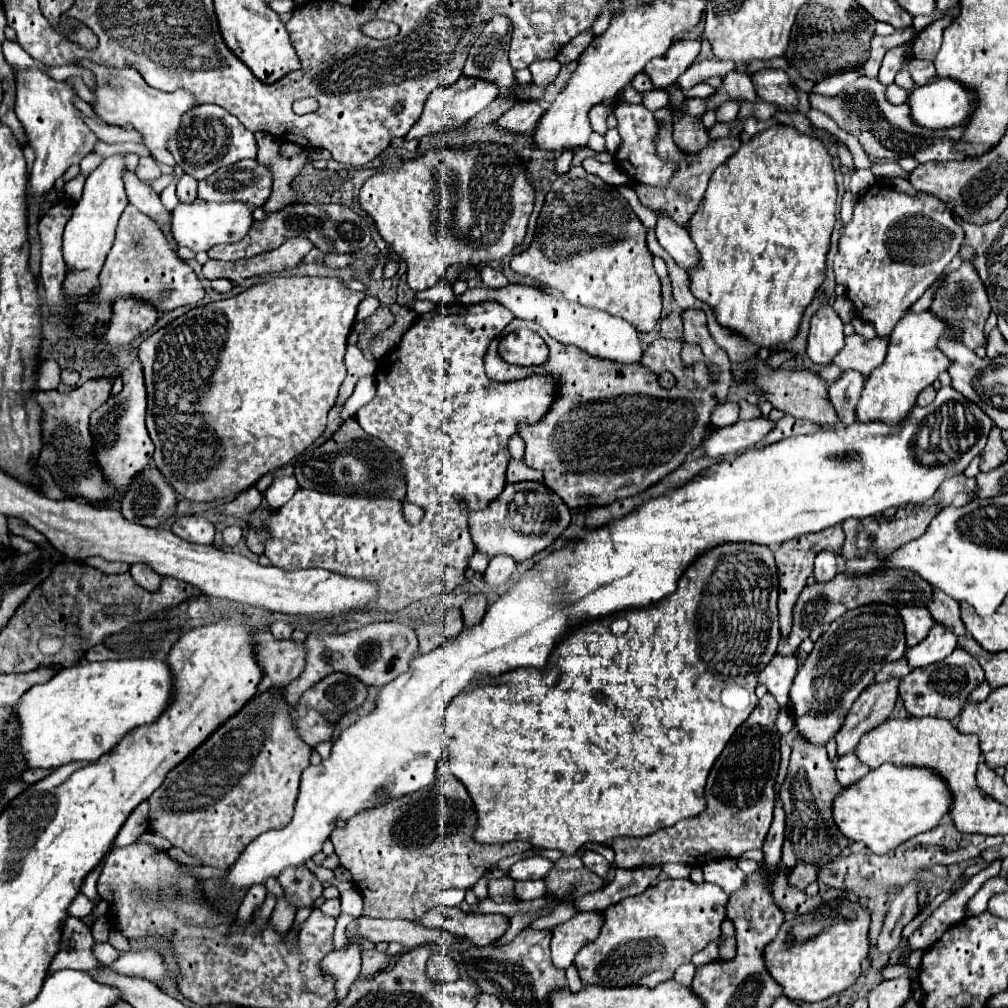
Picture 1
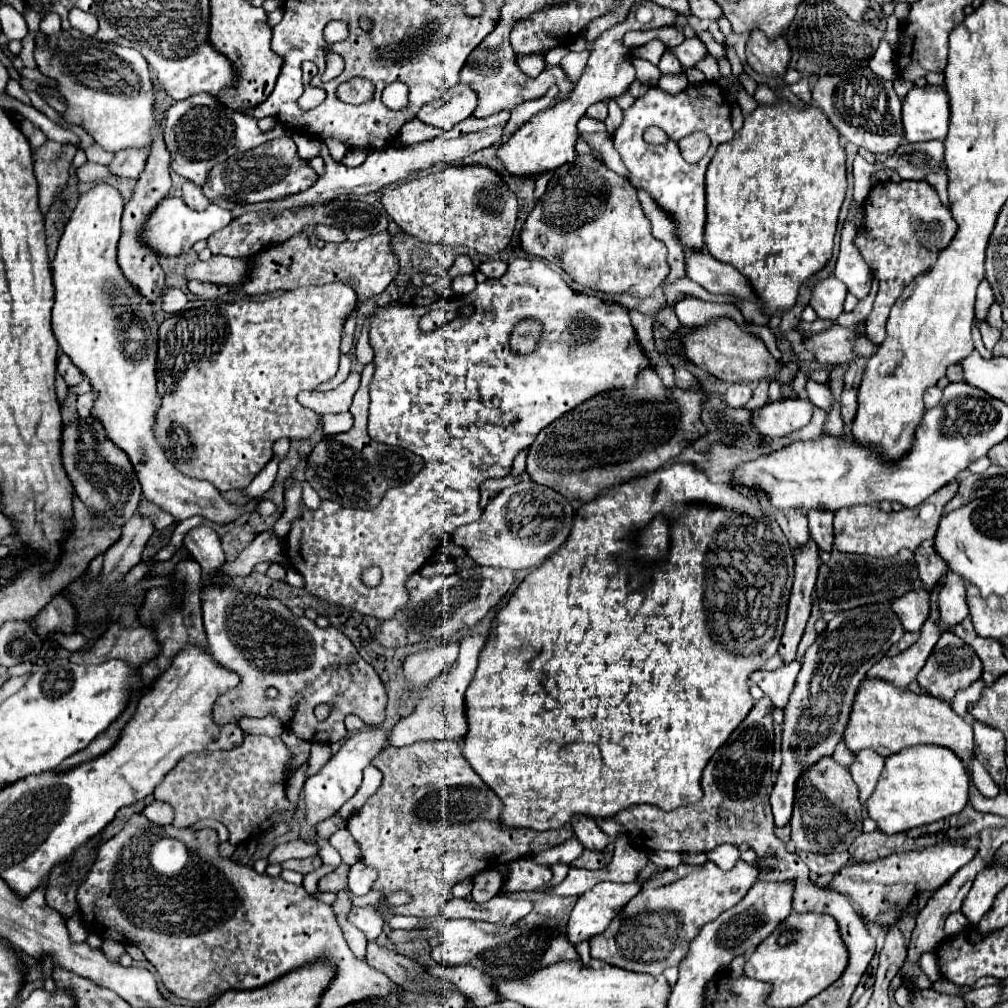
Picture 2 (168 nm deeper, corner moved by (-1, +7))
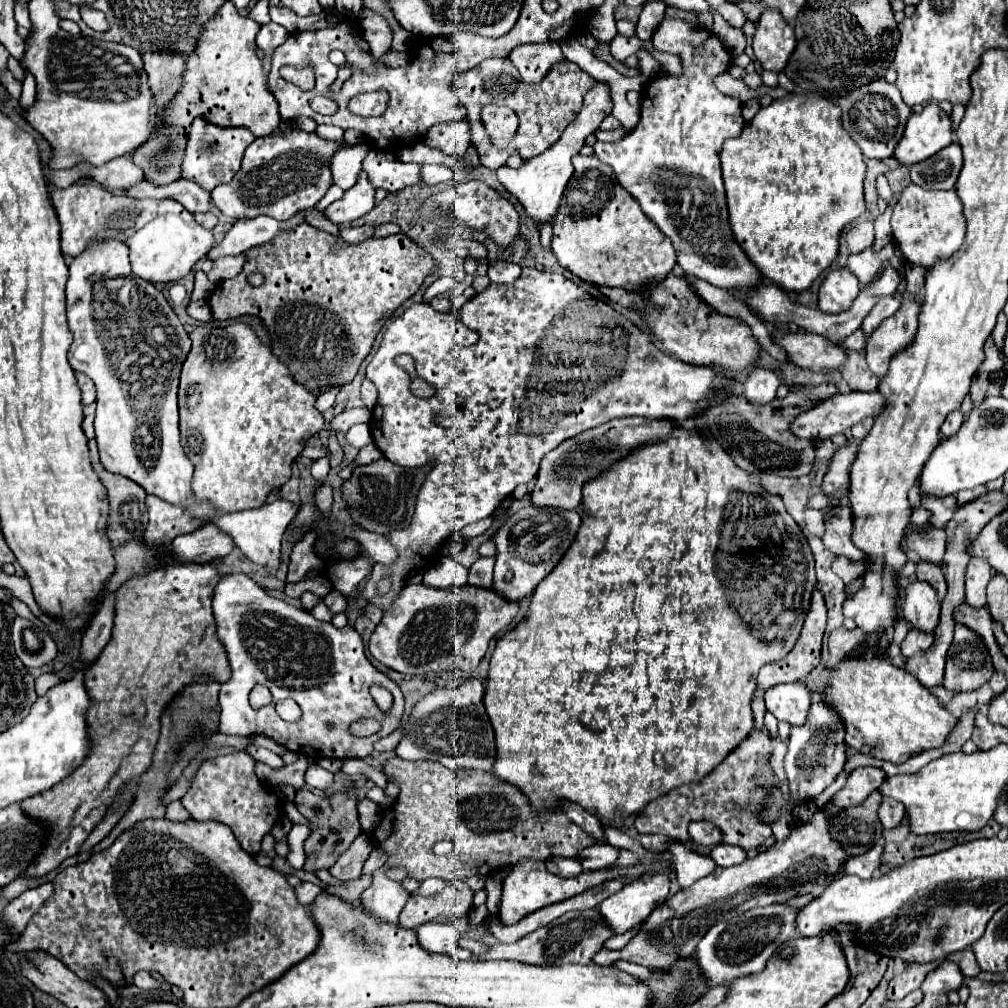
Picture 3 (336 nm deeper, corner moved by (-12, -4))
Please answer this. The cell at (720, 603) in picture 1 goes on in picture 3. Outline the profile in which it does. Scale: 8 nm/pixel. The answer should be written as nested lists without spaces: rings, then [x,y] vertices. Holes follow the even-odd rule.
[[[676,427],[668,439],[648,445],[616,463],[616,467],[596,477],[596,481],[592,479],[584,485],[582,499],[584,513],[576,541],[556,569],[536,587],[526,617],[496,643],[488,669],[484,707],[496,735],[496,761],[492,767],[496,777],[516,785],[536,813],[558,809],[568,801],[604,820],[613,811],[623,817],[635,815],[656,797],[690,781],[700,781],[700,777],[716,769],[750,735],[754,729],[750,699],[756,689],[756,673],[766,663],[782,661],[792,651],[816,587],[816,573],[810,547],[798,523],[786,513],[782,499],[768,495],[746,471],[736,467],[720,441],[702,439],[696,429]],[[716,549],[728,553],[728,569],[740,569],[736,573],[736,585],[728,585],[728,589],[716,579]]]

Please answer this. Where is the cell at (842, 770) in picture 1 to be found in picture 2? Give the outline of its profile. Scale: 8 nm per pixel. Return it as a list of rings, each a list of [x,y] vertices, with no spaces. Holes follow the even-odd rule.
[[[861,750],[855,756],[857,758],[855,758],[853,766],[849,768],[849,772],[851,772],[853,780],[857,782],[857,786],[861,790],[861,804],[865,804],[867,798],[873,794],[873,790],[877,786],[885,758],[881,760],[881,756],[873,750]]]

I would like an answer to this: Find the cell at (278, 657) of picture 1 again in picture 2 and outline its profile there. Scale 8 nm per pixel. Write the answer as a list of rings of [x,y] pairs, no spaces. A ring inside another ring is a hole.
[[[197,526],[185,536],[185,548],[191,552],[191,556],[201,564],[201,578],[203,578],[203,622],[205,622],[205,632],[209,640],[209,650],[211,656],[217,660],[219,666],[235,672],[241,682],[237,688],[229,690],[227,694],[221,694],[213,706],[213,720],[223,726],[231,724],[233,720],[241,718],[265,718],[265,716],[277,716],[281,724],[291,730],[297,738],[303,738],[307,742],[321,742],[321,744],[333,744],[339,742],[347,736],[345,730],[345,716],[353,714],[359,716],[367,726],[377,726],[385,722],[385,706],[387,706],[387,692],[385,686],[379,678],[379,674],[373,670],[371,664],[367,664],[353,642],[335,626],[319,628],[313,620],[307,616],[295,616],[283,602],[277,598],[265,598],[257,594],[243,594],[239,590],[229,588],[229,584],[219,584],[219,572],[221,566],[225,564],[225,554],[219,542],[219,536],[207,528],[207,526]],[[267,688],[277,688],[279,694],[277,698],[267,698],[265,690]],[[317,704],[333,704],[333,712],[327,720],[319,722],[313,716],[313,710]]]

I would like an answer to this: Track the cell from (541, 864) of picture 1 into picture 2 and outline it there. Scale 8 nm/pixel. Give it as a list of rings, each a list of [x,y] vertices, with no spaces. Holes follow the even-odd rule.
[[[565,840],[561,846],[555,846],[553,850],[547,850],[545,854],[535,854],[535,862],[539,864],[555,864],[555,862],[563,862],[563,864],[571,864],[575,858],[579,858],[583,854],[585,846],[577,840]]]

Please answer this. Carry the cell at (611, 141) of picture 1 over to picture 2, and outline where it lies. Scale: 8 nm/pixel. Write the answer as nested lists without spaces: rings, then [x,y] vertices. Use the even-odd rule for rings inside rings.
[[[609,102],[609,116],[605,120],[607,132],[613,134],[613,130],[621,124],[621,120],[623,120],[623,110],[617,106],[617,102]]]

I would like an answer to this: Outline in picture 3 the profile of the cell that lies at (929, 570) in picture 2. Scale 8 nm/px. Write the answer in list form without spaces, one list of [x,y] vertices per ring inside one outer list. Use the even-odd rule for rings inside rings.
[[[912,523],[908,525],[908,537],[906,543],[912,551],[920,555],[920,559],[928,561],[930,565],[942,565],[944,563],[944,553],[946,553],[946,533],[944,529],[936,527],[914,527]]]

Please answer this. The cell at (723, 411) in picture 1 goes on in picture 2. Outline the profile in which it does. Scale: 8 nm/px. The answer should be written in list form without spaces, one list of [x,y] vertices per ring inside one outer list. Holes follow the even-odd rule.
[[[747,382],[731,384],[729,390],[725,392],[725,400],[727,400],[729,406],[733,406],[733,408],[741,408],[741,406],[745,406],[745,404],[749,402],[751,392],[753,392],[753,388],[751,388],[751,384],[747,384]]]

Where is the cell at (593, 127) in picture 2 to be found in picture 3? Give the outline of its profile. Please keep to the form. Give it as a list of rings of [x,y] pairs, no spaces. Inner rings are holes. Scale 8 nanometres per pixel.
[[[620,127],[620,129],[616,129],[616,131],[596,131],[594,133],[596,135],[596,139],[598,141],[606,141],[606,143],[610,143],[610,141],[618,141],[618,139],[622,139],[624,135],[626,135],[626,131]]]

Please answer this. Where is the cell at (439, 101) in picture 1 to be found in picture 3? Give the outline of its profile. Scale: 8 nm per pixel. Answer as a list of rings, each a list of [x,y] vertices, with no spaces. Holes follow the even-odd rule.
[[[458,121],[458,123],[440,123],[434,125],[428,133],[424,141],[430,147],[442,149],[446,155],[456,155],[462,157],[466,153],[466,149],[470,147],[470,129],[468,129],[468,121]]]

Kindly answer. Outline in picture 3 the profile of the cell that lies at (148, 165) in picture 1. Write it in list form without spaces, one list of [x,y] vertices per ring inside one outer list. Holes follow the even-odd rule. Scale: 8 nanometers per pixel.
[[[118,157],[102,167],[94,167],[90,177],[106,189],[130,189],[144,181],[144,171],[130,157]]]

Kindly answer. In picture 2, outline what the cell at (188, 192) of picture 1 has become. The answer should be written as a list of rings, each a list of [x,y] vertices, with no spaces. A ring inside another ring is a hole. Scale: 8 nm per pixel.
[[[193,182],[183,184],[183,200],[185,200],[185,204],[187,204],[189,208],[193,208],[193,210],[205,210],[205,208],[209,206],[209,200],[203,196],[201,188],[195,186]]]

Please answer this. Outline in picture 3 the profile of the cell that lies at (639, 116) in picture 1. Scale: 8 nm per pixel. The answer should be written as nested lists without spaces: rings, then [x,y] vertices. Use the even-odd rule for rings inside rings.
[[[664,19],[656,33],[652,35],[652,43],[660,51],[676,53],[682,59],[684,73],[680,77],[672,75],[658,75],[654,77],[644,93],[642,93],[642,105],[640,105],[640,123],[636,129],[632,129],[624,139],[616,143],[600,143],[596,141],[594,151],[596,157],[608,165],[612,165],[618,183],[634,195],[642,207],[642,211],[660,227],[660,231],[672,239],[672,245],[678,253],[678,265],[684,273],[696,275],[716,287],[722,289],[742,289],[748,291],[760,281],[758,269],[750,263],[750,259],[744,255],[740,245],[736,243],[730,223],[728,223],[728,209],[726,209],[726,195],[722,185],[722,171],[720,171],[720,149],[726,139],[738,137],[746,125],[742,117],[742,103],[720,93],[712,85],[712,77],[724,73],[732,61],[726,47],[714,37],[714,33],[704,29],[690,29],[686,21],[682,19]],[[696,177],[702,179],[702,209],[670,209],[678,203],[676,191],[682,187],[680,179]]]

